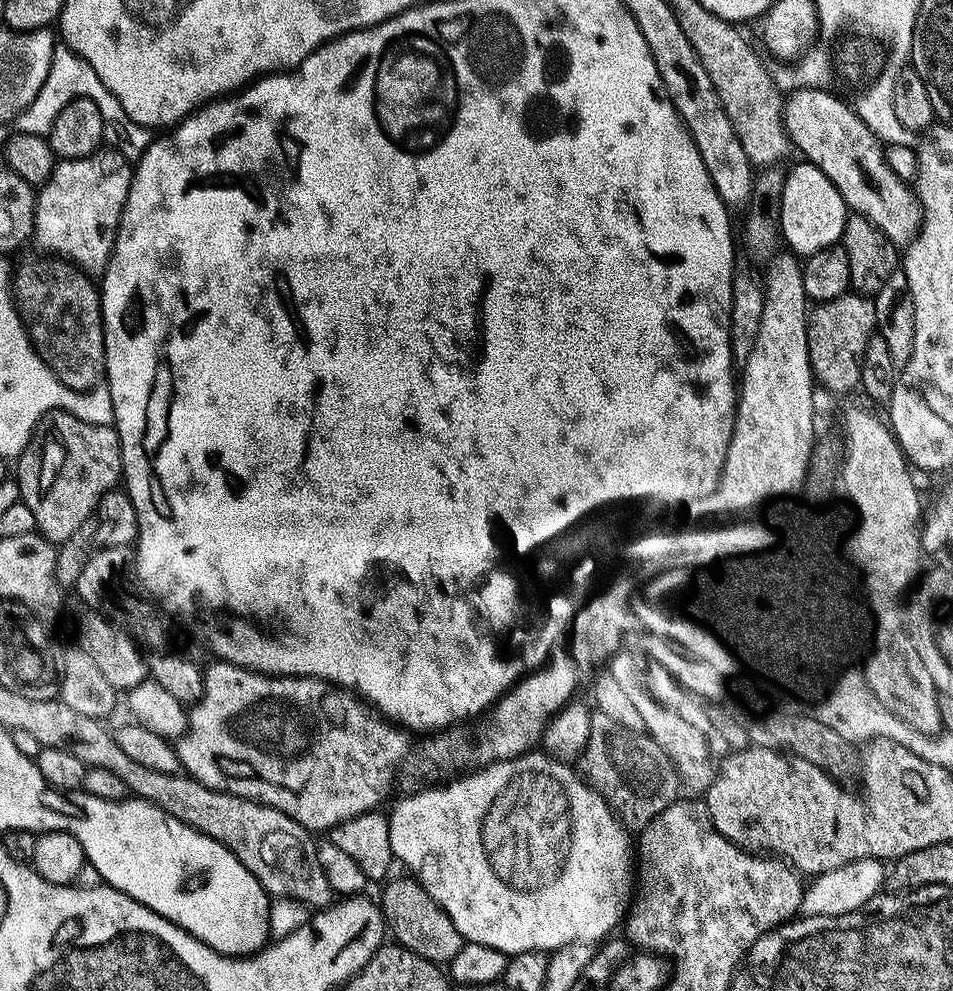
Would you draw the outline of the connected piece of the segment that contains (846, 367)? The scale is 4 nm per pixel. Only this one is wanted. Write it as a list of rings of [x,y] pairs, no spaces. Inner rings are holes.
[[[845,294],[825,304],[816,304],[808,317],[808,353],[812,374],[832,392],[848,392],[860,382],[860,367],[866,346],[876,332],[876,306],[867,296]]]

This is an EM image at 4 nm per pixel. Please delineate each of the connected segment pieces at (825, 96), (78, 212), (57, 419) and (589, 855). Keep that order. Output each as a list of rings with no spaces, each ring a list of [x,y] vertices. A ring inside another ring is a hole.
[[[810,87],[789,93],[782,110],[789,141],[804,154],[805,161],[818,166],[834,182],[849,211],[878,226],[893,244],[911,243],[923,220],[919,200],[889,166],[881,139],[864,124],[850,104],[829,92]]]
[[[101,150],[93,152],[91,156],[86,158],[78,158],[77,160],[60,160],[57,163],[56,168],[52,172],[51,178],[45,182],[45,184],[36,193],[36,226],[34,229],[34,244],[37,244],[37,249],[43,250],[48,254],[55,254],[57,257],[63,258],[80,268],[87,276],[93,278],[103,277],[106,266],[110,262],[112,257],[112,248],[116,245],[116,234],[120,230],[120,219],[124,213],[124,203],[128,197],[128,191],[132,185],[132,174],[134,171],[133,165],[128,164],[128,160],[123,156],[125,153],[120,152],[107,152],[107,150]]]
[[[59,410],[47,412],[40,419],[14,464],[14,479],[20,487],[20,499],[30,506],[34,514],[36,532],[57,546],[63,546],[87,520],[89,523],[93,519],[98,502],[121,483],[123,475],[120,436],[115,427],[112,424],[91,424],[74,414]]]
[[[533,750],[531,752],[524,752],[521,756],[515,756],[509,760],[495,760],[493,764],[486,764],[477,767],[477,772],[472,772],[469,776],[467,774],[461,775],[459,778],[449,779],[447,782],[441,783],[439,786],[429,786],[424,789],[423,792],[413,792],[405,795],[404,800],[400,800],[396,804],[396,809],[390,812],[388,816],[388,825],[390,826],[390,850],[393,857],[397,861],[400,860],[405,864],[407,871],[420,883],[426,890],[426,894],[430,894],[430,898],[434,898],[434,902],[438,902],[440,907],[444,909],[444,913],[450,918],[450,922],[454,922],[454,926],[458,926],[458,930],[464,935],[465,941],[470,944],[481,944],[482,946],[490,946],[494,950],[499,952],[507,952],[509,954],[514,952],[544,952],[545,950],[551,950],[553,948],[561,948],[567,944],[590,944],[595,945],[597,942],[603,941],[605,938],[611,937],[612,932],[617,931],[618,925],[625,919],[626,913],[630,907],[630,897],[634,892],[634,848],[630,843],[628,845],[628,839],[630,839],[629,833],[626,831],[623,824],[616,818],[615,812],[603,798],[603,795],[599,791],[595,792],[592,789],[593,785],[589,781],[585,780],[583,775],[579,771],[576,772],[571,763],[560,760],[557,757],[549,755],[544,750]]]

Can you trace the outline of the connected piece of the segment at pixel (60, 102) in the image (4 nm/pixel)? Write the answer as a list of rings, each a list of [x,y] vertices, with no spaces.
[[[56,46],[53,50],[53,64],[50,66],[49,77],[46,78],[45,86],[38,94],[31,106],[19,116],[11,120],[11,127],[16,132],[22,134],[38,134],[47,137],[50,126],[54,126],[54,118],[62,114],[62,106],[74,102],[78,98],[90,98],[102,110],[102,118],[105,125],[124,124],[124,144],[125,149],[133,148],[136,154],[142,153],[152,145],[153,133],[149,129],[143,128],[141,124],[135,124],[128,119],[126,110],[122,110],[122,102],[104,83],[98,74],[94,74],[94,66],[86,62],[77,52],[71,52],[67,46]]]

